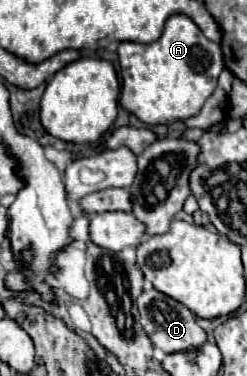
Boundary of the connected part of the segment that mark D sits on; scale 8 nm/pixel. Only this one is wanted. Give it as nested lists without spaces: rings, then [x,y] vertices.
[[[155,288],[143,292],[137,300],[137,306],[139,306],[139,314],[141,314],[141,324],[143,324],[145,332],[149,334],[149,338],[153,340],[155,348],[161,348],[163,352],[169,352],[169,354],[191,352],[191,350],[201,348],[207,342],[207,334],[197,324],[197,316],[187,306],[183,306],[181,302],[165,296],[163,292],[159,292]]]

